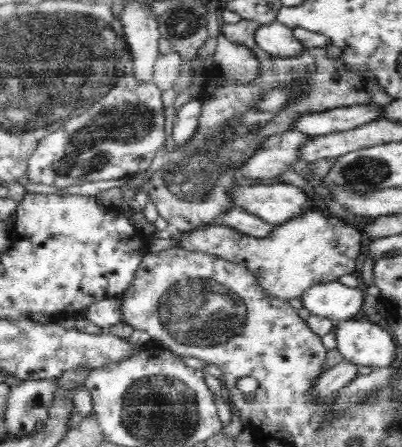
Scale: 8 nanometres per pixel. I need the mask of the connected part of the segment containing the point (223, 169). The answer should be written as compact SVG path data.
M242 19L234 25L224 24L222 33L231 42L249 48L259 60L259 75L251 83L228 81L217 68L218 73L210 79L207 86L211 97L202 102L197 131L180 148L170 151L164 166L149 174L140 189L148 193L149 203L159 212L161 218L175 225L180 232L190 232L219 222L231 203L229 191L235 187L235 177L239 169L250 159L254 152L261 149L263 143L271 137L293 130L293 123L305 113L319 113L337 107L372 103L371 93L366 81L353 74L340 59L331 59L325 48L309 48L299 57L276 57L263 51L256 45L256 33L260 24L254 20Z

